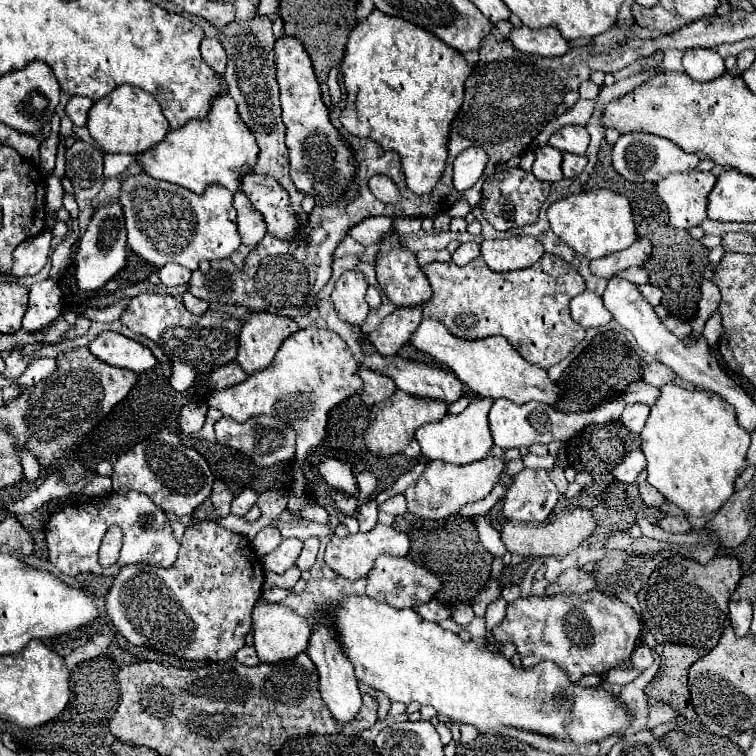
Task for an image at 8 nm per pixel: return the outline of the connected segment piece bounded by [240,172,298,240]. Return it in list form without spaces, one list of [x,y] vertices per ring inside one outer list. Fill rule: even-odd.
[[[252,172],[248,178],[244,178],[240,190],[250,198],[254,208],[262,212],[270,234],[284,240],[294,240],[298,236],[298,222],[288,204],[288,192],[276,184],[274,178],[264,178]]]

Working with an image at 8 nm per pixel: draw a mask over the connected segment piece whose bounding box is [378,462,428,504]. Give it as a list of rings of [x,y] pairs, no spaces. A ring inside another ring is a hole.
[[[418,462],[410,472],[402,474],[391,488],[384,490],[383,494],[380,494],[378,504],[386,502],[386,500],[392,498],[396,494],[404,494],[404,490],[406,490],[408,486],[414,486],[414,482],[420,478],[420,474],[426,470],[426,466],[428,466],[428,462]]]

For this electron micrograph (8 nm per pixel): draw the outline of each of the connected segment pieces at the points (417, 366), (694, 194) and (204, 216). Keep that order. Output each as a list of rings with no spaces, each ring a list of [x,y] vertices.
[[[366,338],[362,340],[364,344],[364,366],[378,372],[378,374],[384,374],[388,378],[394,380],[396,388],[400,388],[402,392],[406,394],[412,394],[412,396],[420,396],[420,398],[434,398],[434,400],[442,400],[446,404],[452,404],[456,402],[458,398],[462,398],[462,382],[452,376],[452,372],[446,372],[442,368],[434,368],[434,366],[426,366],[426,364],[420,364],[420,362],[412,362],[412,360],[404,360],[404,358],[398,358],[398,356],[378,356],[366,342]]]
[[[692,170],[690,174],[670,174],[656,184],[656,190],[668,206],[670,226],[692,228],[706,218],[706,198],[716,184],[712,172]]]
[[[138,172],[122,180],[118,202],[124,208],[128,248],[152,266],[162,268],[168,262],[176,262],[196,270],[202,260],[228,258],[240,246],[232,192],[222,186],[210,186],[206,194],[198,196],[186,188]]]

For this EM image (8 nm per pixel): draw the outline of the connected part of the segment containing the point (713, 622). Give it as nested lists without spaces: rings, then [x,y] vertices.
[[[680,554],[662,560],[652,572],[648,586],[638,592],[646,630],[658,644],[672,642],[702,648],[706,652],[712,650],[722,632],[730,626],[728,600],[736,590],[740,576],[740,562],[734,556],[716,556],[708,564],[700,564]]]

